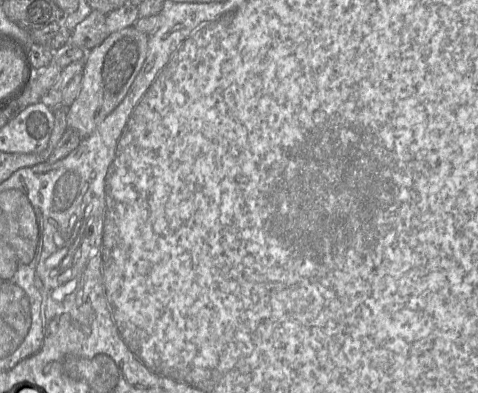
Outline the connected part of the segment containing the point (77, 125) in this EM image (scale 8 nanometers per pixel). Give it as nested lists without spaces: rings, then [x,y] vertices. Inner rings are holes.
[[[134,26],[108,35],[84,59],[82,86],[75,101],[68,107],[66,122],[81,138],[88,137],[122,102],[140,72],[147,56],[149,36]]]

